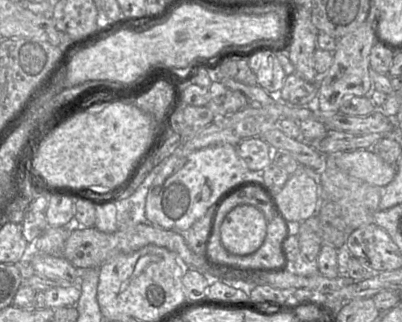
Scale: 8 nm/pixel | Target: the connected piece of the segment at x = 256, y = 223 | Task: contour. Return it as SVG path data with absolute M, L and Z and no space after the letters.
M242 204L231 210L221 227L221 242L233 255L245 256L256 252L264 243L267 221L257 207Z

